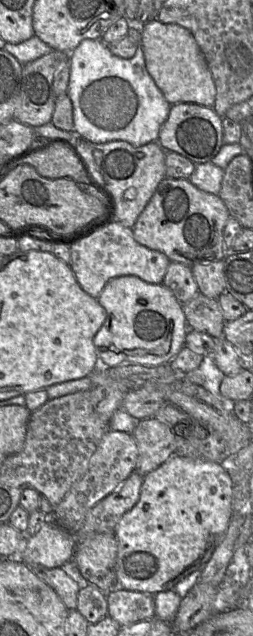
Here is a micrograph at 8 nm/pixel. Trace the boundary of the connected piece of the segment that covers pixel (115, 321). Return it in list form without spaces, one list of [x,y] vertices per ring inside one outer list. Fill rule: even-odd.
[[[133,275],[118,276],[105,284],[96,299],[106,311],[106,319],[93,338],[99,364],[104,367],[169,364],[185,345],[189,327],[182,304],[162,283],[147,283]]]

